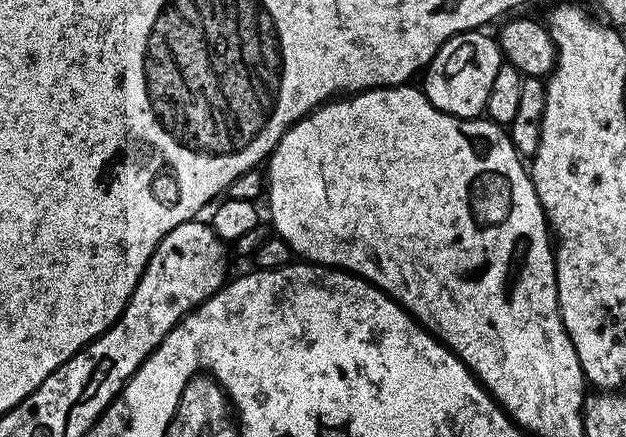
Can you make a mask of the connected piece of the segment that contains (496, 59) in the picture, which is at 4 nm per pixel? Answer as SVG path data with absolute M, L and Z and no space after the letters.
M481 30L461 32L443 44L429 61L423 72L423 91L431 106L464 120L480 117L485 112L487 94L491 94L495 74L499 74L503 63L498 41L485 34Z

